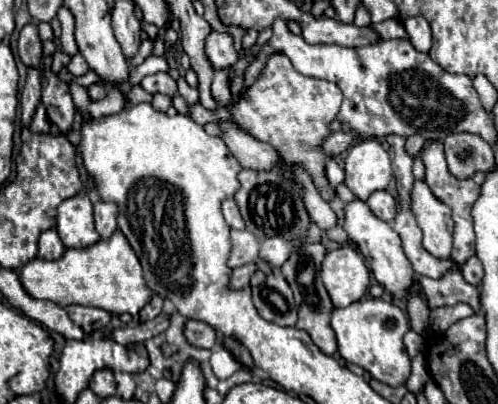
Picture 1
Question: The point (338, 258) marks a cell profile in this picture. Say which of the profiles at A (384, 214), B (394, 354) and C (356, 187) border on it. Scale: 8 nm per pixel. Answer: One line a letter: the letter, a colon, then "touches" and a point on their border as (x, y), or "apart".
A: apart
B: touches (351, 303)
C: apart

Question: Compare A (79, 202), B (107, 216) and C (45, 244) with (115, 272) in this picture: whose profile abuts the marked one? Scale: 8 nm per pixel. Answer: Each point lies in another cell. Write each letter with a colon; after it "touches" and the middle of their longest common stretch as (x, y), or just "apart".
A: touches (83, 247)
B: touches (109, 237)
C: touches (51, 259)

